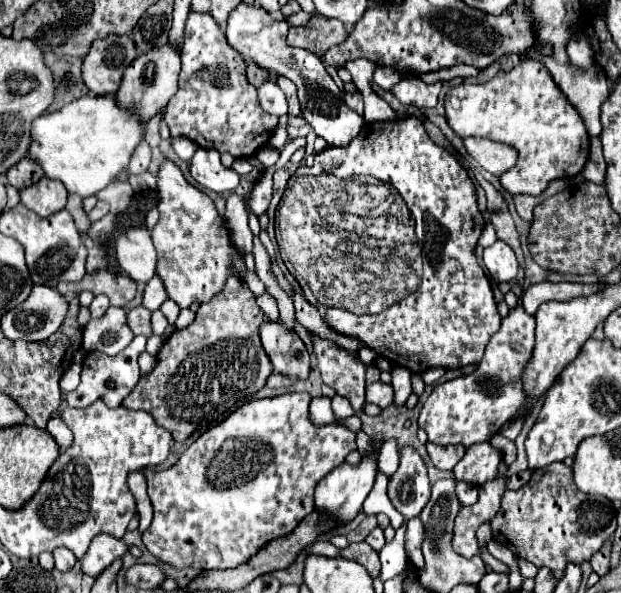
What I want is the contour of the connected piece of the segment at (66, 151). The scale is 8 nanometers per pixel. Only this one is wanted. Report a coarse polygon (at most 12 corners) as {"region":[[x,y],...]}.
{"region":[[114,95],[32,123],[26,159],[68,193],[96,195],[144,123]]}

